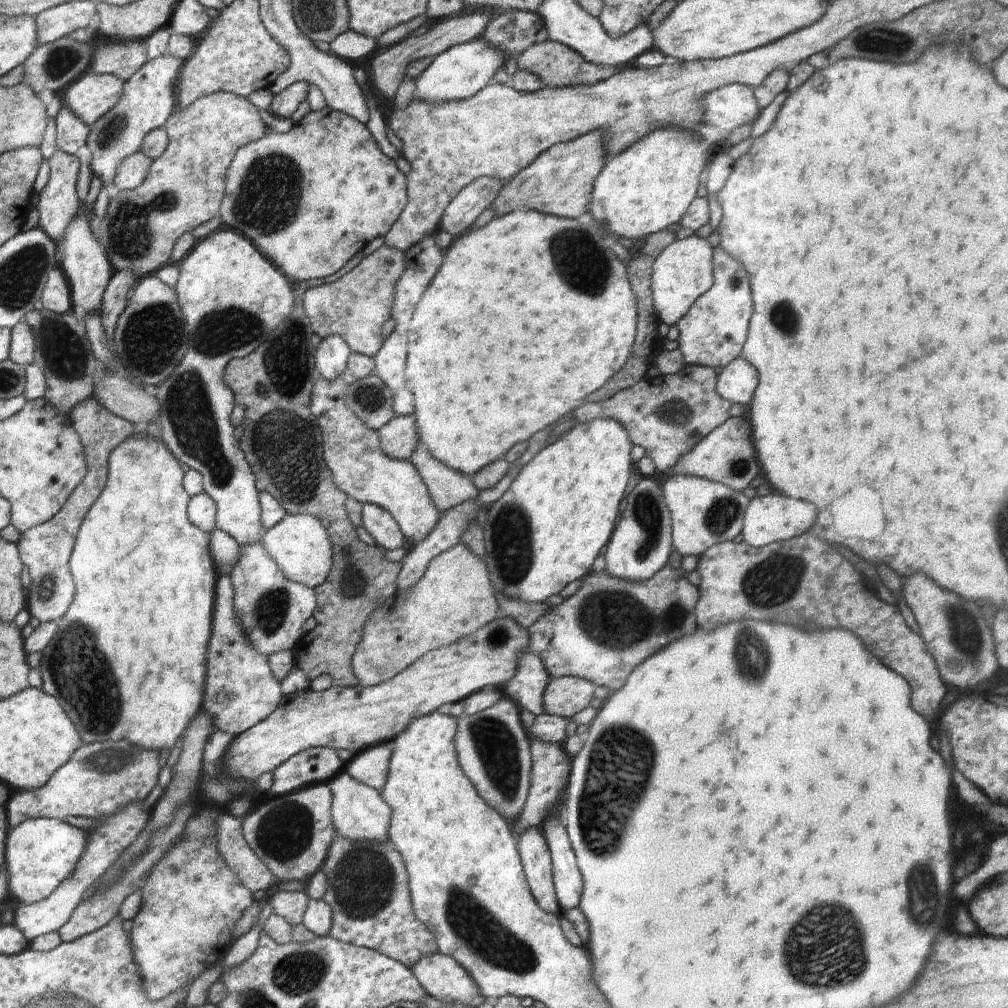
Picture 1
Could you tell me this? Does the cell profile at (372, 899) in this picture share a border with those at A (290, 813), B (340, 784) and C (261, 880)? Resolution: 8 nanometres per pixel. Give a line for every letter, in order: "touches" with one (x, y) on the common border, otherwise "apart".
A: touches (328, 849)
B: touches (360, 840)
C: apart

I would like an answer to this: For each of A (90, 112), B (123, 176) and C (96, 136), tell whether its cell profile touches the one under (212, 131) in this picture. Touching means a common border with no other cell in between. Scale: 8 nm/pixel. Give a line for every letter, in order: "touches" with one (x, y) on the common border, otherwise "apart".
A: apart
B: touches (138, 184)
C: touches (168, 117)

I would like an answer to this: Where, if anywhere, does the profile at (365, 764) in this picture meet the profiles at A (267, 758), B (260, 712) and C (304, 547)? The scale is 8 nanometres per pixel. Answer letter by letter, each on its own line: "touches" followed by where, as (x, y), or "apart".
A: touches (370, 746)
B: apart
C: apart

